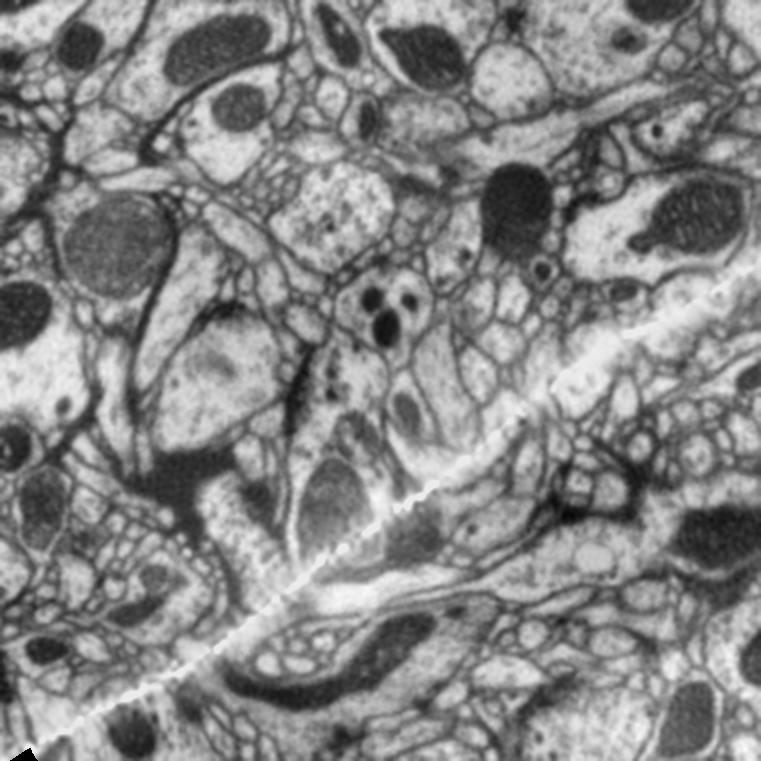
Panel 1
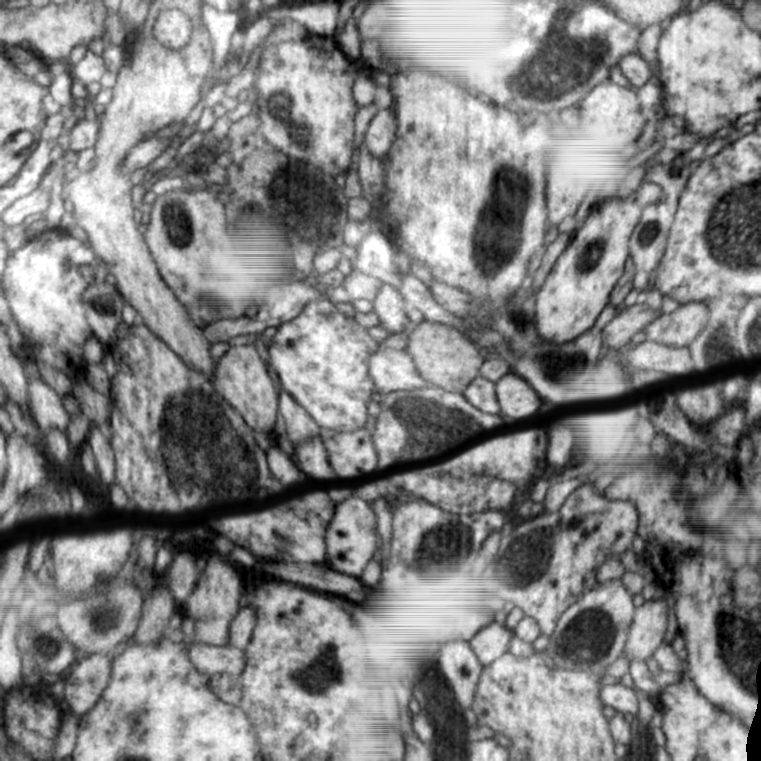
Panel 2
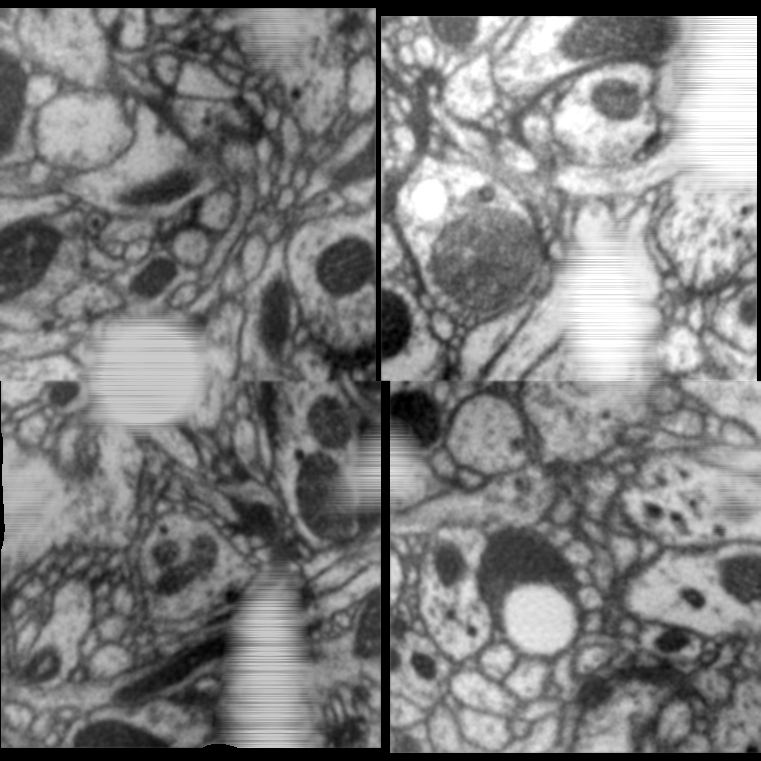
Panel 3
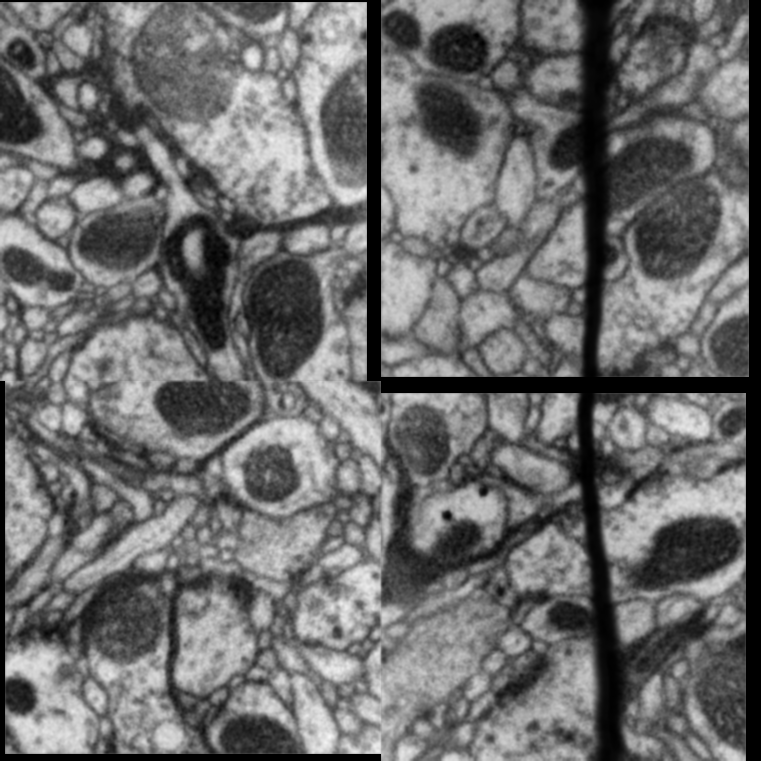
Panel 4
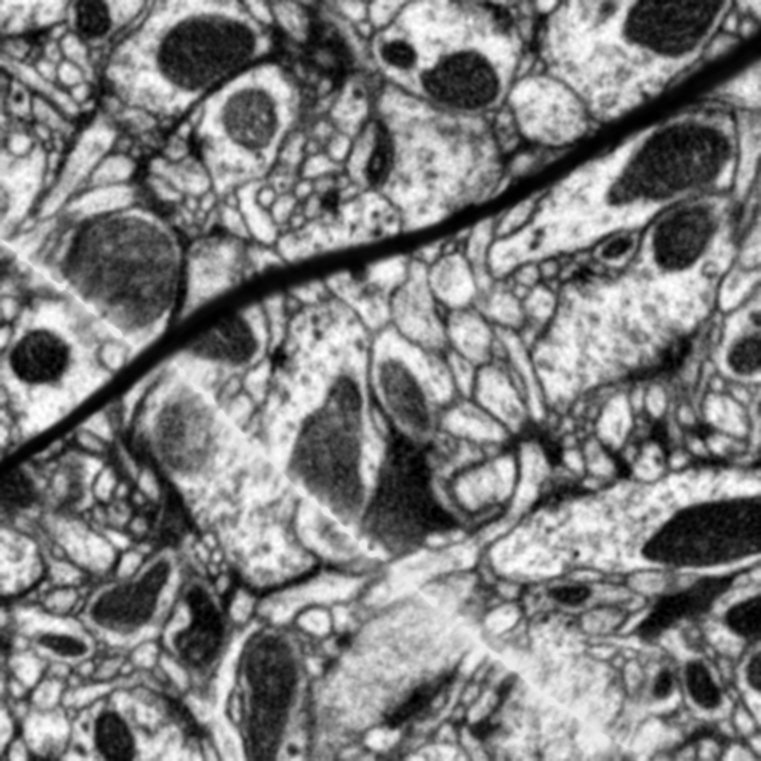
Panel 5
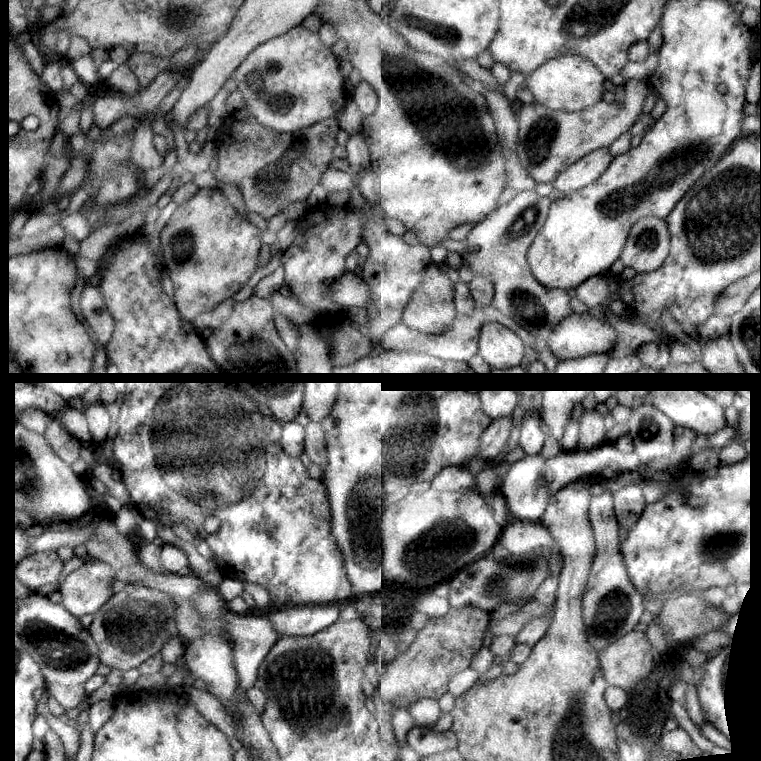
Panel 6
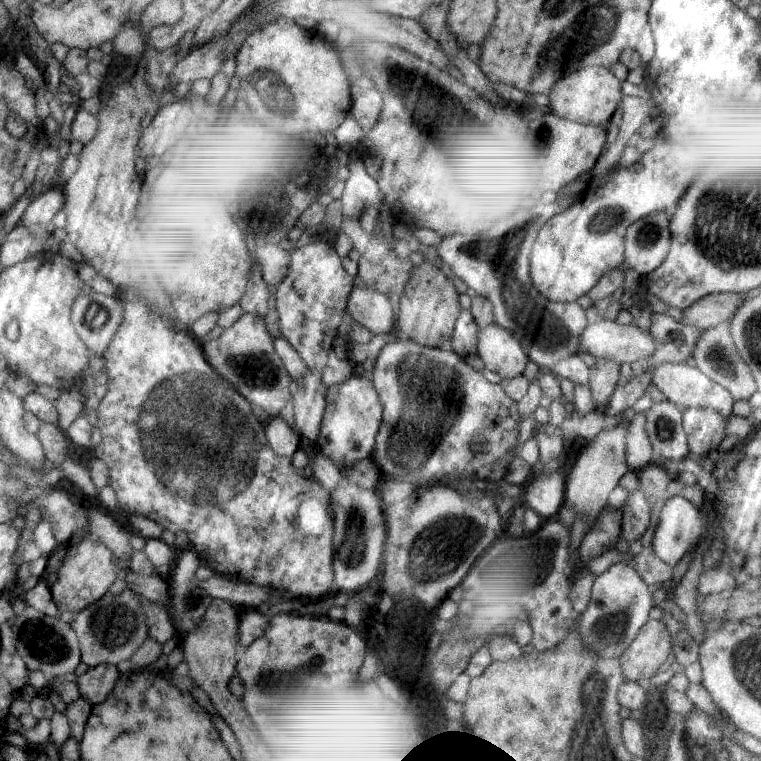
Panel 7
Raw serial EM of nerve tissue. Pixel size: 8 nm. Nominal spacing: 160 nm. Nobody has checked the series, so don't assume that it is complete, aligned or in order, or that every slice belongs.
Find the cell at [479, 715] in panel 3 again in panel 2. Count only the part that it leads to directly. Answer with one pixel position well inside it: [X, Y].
[519, 402]

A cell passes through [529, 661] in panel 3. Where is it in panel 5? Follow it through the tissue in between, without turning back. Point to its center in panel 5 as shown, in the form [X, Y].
[654, 164]

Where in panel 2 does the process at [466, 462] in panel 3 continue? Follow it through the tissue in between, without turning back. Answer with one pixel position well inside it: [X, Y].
[611, 117]

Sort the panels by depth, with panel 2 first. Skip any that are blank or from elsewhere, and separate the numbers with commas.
2, 7, 6, 4, 5, 1, 3

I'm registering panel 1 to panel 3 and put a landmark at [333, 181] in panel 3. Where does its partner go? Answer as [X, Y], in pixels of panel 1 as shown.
[737, 564]

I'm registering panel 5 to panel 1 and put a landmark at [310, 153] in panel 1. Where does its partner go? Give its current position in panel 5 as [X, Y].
[316, 171]

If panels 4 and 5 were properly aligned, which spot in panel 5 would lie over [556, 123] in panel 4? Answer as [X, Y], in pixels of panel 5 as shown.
[545, 156]

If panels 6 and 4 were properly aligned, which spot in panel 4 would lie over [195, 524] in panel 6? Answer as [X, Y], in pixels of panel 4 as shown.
[174, 143]

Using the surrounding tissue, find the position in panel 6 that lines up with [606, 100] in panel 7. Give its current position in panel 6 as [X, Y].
[605, 92]

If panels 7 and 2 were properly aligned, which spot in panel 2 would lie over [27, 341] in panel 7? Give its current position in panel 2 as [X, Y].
[24, 316]

